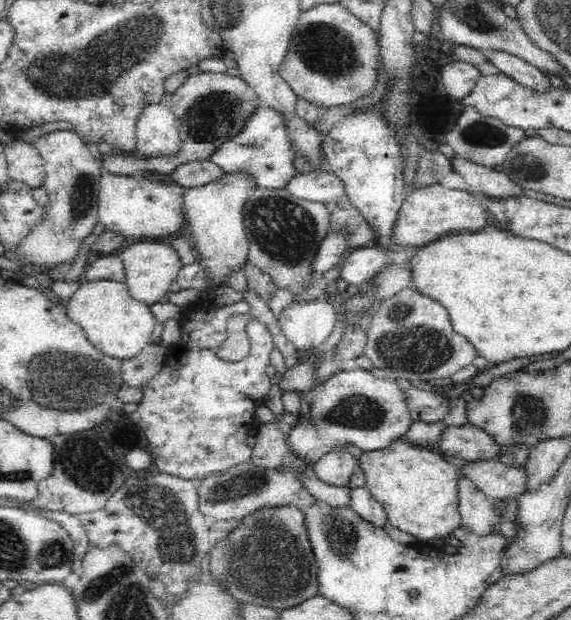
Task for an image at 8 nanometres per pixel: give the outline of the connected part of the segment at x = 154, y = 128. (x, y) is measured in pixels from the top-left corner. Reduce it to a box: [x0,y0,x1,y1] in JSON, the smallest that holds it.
[135,105,181,158]

